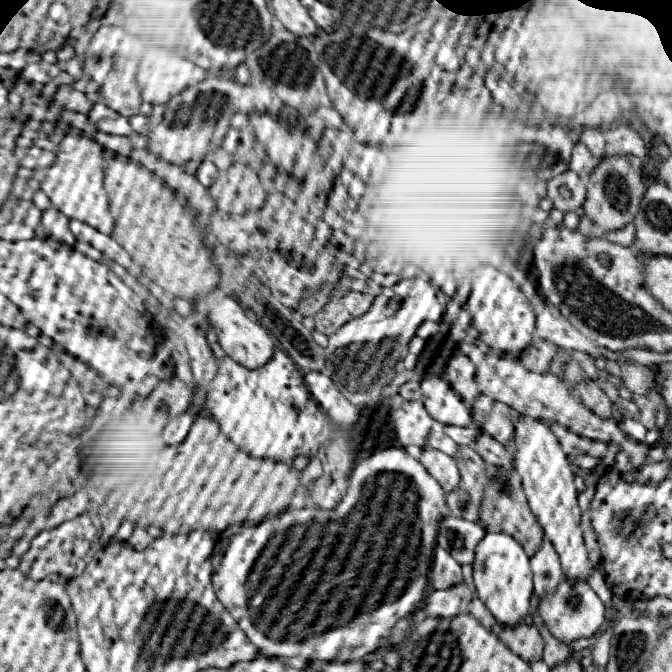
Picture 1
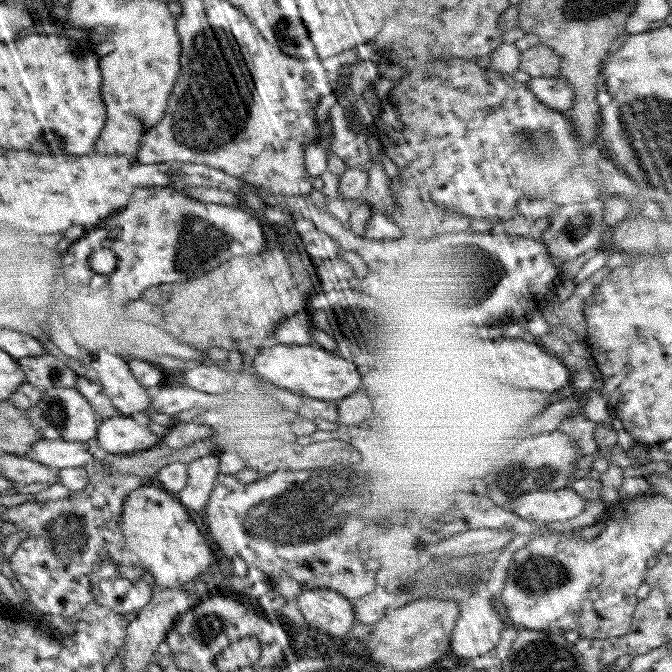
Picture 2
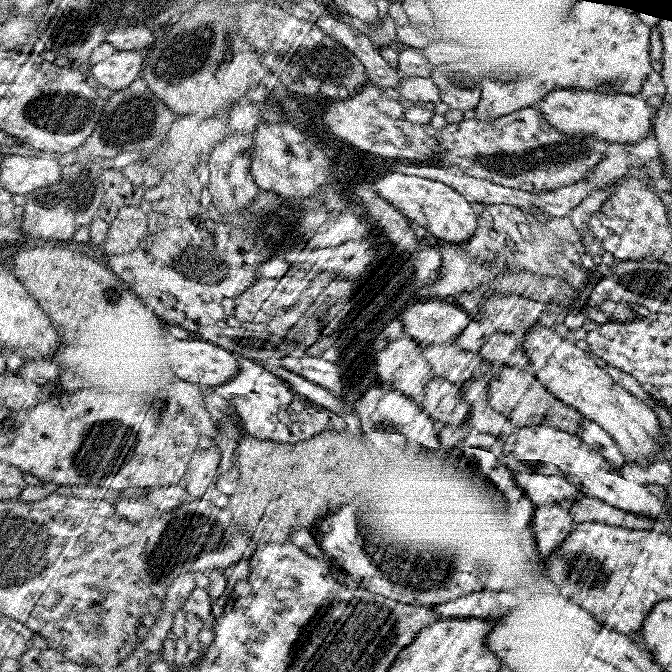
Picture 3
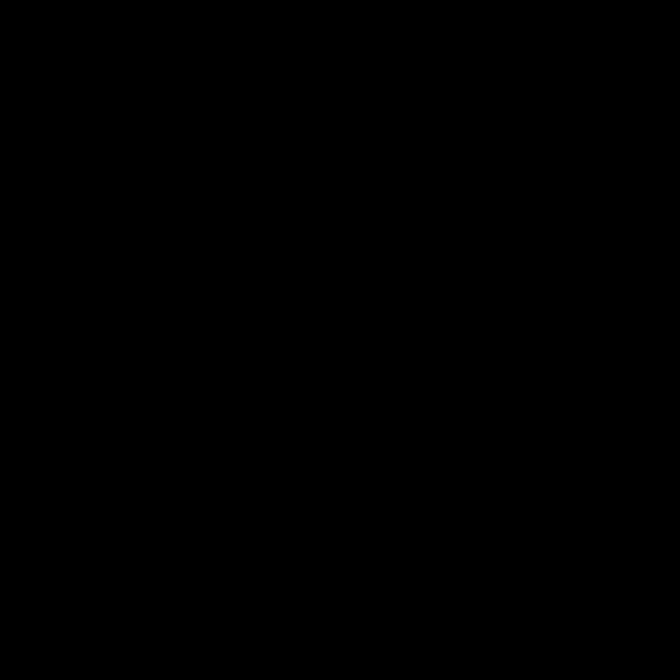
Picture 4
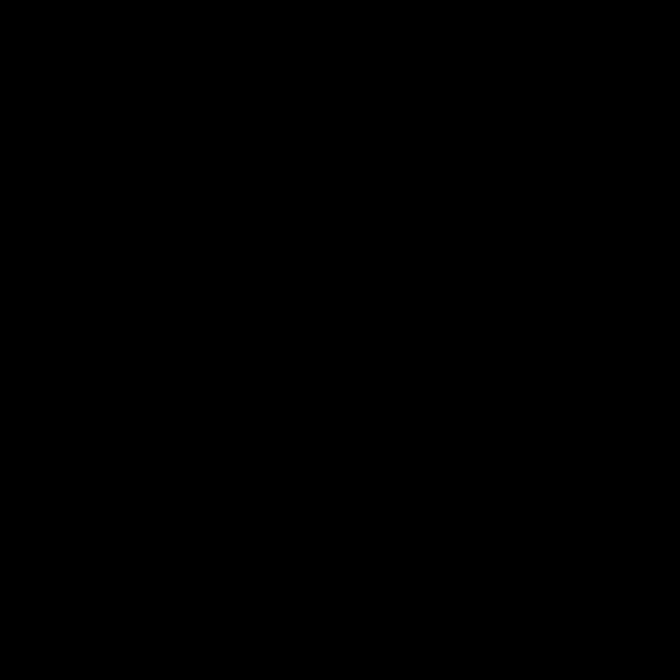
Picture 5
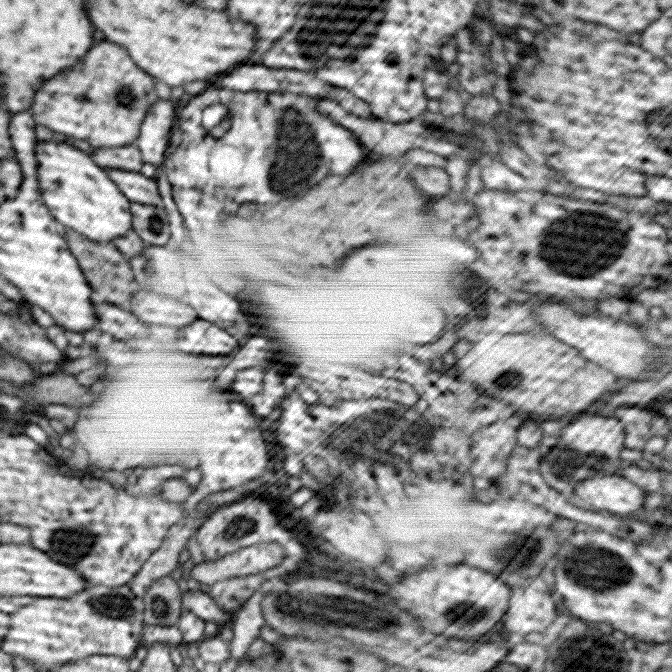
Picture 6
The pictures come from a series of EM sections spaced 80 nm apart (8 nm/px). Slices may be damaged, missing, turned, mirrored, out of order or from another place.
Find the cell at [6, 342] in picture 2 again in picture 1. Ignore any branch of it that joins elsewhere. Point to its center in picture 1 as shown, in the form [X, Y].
[446, 571]

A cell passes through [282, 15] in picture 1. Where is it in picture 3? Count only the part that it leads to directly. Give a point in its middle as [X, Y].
[120, 69]

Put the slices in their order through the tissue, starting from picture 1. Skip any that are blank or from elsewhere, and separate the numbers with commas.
1, 3, 6, 2

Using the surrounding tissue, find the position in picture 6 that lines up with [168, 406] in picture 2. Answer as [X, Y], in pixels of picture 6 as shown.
[244, 316]

